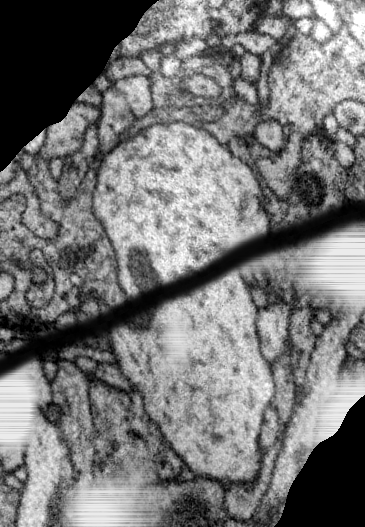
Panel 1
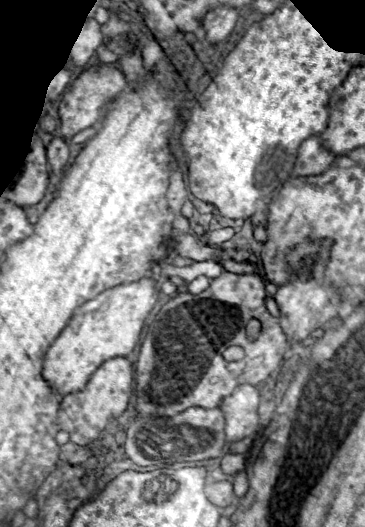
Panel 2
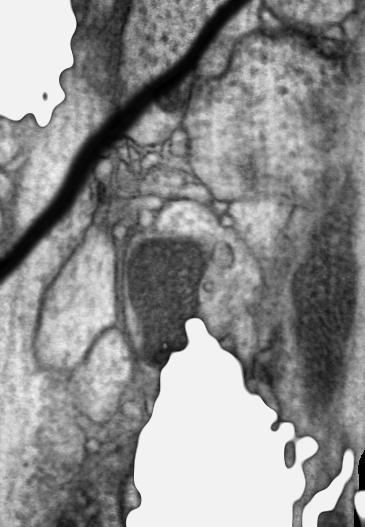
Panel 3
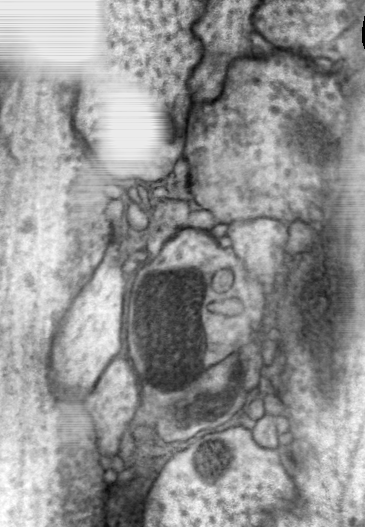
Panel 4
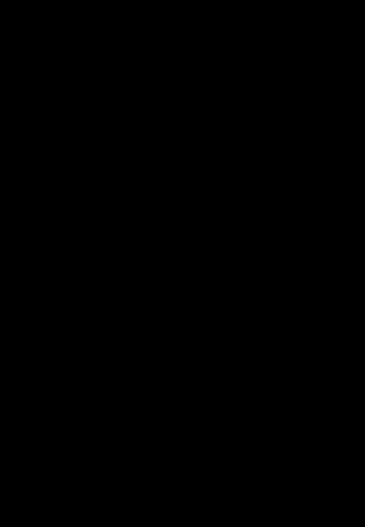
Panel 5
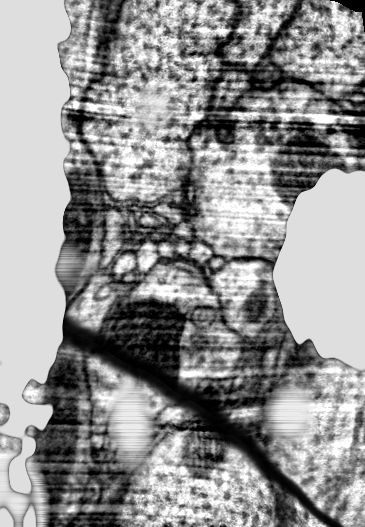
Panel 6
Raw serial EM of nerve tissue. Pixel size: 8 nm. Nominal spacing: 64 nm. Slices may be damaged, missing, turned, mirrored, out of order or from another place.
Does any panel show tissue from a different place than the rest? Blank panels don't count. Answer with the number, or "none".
1

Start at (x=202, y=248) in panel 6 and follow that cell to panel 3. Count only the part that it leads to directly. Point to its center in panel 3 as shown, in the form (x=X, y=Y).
(x=197, y=191)

